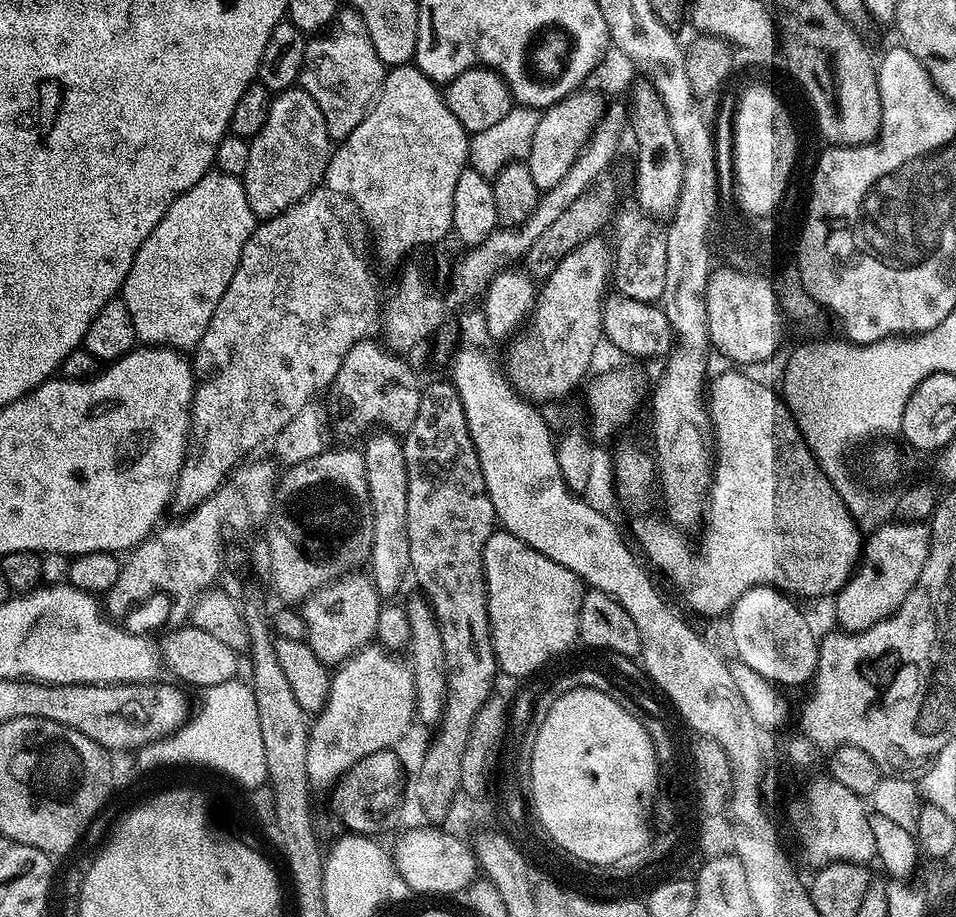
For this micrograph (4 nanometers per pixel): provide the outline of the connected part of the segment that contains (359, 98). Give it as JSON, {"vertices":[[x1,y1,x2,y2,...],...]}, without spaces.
{"vertices":[[341,11,331,32,330,36,322,34,305,43,298,84,310,94,310,98,314,98,314,102,318,102,318,110,322,110,322,118,326,118,328,137,339,142,363,122,365,114,380,95,386,65,382,58,378,58,378,50,374,50,374,42,370,42,357,12]]}

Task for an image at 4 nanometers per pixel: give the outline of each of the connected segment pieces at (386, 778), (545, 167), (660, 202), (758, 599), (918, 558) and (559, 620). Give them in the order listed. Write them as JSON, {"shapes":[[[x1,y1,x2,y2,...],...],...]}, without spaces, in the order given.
{"shapes":[[[385,750,375,752,366,758,358,761,353,768,344,771,339,780,331,785,332,797,329,798,328,804,332,807,332,812,336,815,336,820,340,824,345,824,347,831,352,834,375,837,376,832,384,828,384,819,391,814,396,808,396,803,400,800,400,770,402,770,401,759,395,751]],[[576,92,540,112,540,121,534,131,533,144,526,159,530,174,534,178,534,186,545,190,557,185,558,180,579,156,581,145,587,142,602,113,601,97,593,95,584,96,582,92]],[[641,82,637,88,635,85,633,96,630,125,634,128,639,145,638,156,634,159,636,200,645,212,641,212,645,217,667,217,676,208,678,194,682,190,682,150,678,150,678,142,674,142,674,130,670,130,670,114,666,114,666,106,651,84]],[[751,588,738,598,730,613,735,655,776,686,807,685,816,674,816,663,820,657,818,636,812,633,807,618,796,604,799,603,795,599,774,588]],[[924,522,884,524,867,533,862,544,862,555,848,581,835,593,836,620,847,632,864,632,880,620,887,620,918,582,926,566,932,545,930,528]],[[496,530,484,544,484,583,487,587,488,622,491,632,493,654,503,675,533,675,535,668,540,668,551,656,564,652,578,640,578,616,582,598,586,591,583,580,558,566,546,554,538,554,526,542,514,534]]]}

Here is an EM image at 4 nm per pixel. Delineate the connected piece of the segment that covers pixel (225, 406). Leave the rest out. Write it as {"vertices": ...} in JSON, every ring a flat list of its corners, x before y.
{"vertices":[[317,186,312,189,311,192,306,193,306,195,299,200,296,204,290,205,285,212,279,212,277,216,267,217,263,222,257,223,256,228,250,234,250,238,246,242,246,246,242,246,242,254,238,258,238,266,234,270,234,278,230,278,230,286,226,286,226,294,222,294,222,298,218,302,218,306,214,310,214,318,210,318,210,326,206,326,206,334,202,334,202,338,200,339,199,344,196,345,194,349,194,355,196,355,196,360,194,356,194,391,192,394,192,427,190,429,191,440,188,446,188,455,184,458,184,466,180,471,180,477,178,478,178,482,176,483,176,494,174,497,174,508,177,508,177,513,180,514,188,514,193,511,197,505,199,505,204,499,210,498,212,494,220,486,222,486,224,480,227,479,229,475,233,472,233,469,236,468,238,464,241,463,249,454,247,452,252,452,255,450,259,444,264,444,271,441,275,438,276,435,284,429,286,426,286,422,290,422,296,415,298,414,298,410,302,410,302,406,306,406,313,399,312,396,315,392,320,392,324,387,331,385,333,381,335,381,336,375,338,374,338,370,342,366,342,358,346,358,346,354,350,350,350,346,354,346,354,342,358,342,359,340,365,339,369,335,368,332,372,328,372,323,375,320,378,320,378,317,382,312,382,299,380,300,380,292,376,289,376,280,372,277,372,268,368,265,368,260,363,256,362,253,356,249,356,244,352,241,352,236,348,233,348,224,346,221,340,217,340,212,336,209,336,203,338,203,337,197,333,195,333,193,329,192,327,187]]}

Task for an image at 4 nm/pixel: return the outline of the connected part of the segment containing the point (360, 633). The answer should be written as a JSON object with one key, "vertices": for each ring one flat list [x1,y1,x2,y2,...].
{"vertices":[[363,572,340,574,309,593,302,601,302,615,308,627,306,643,319,660,343,662,359,652,375,637,382,597,376,592,372,577]]}

